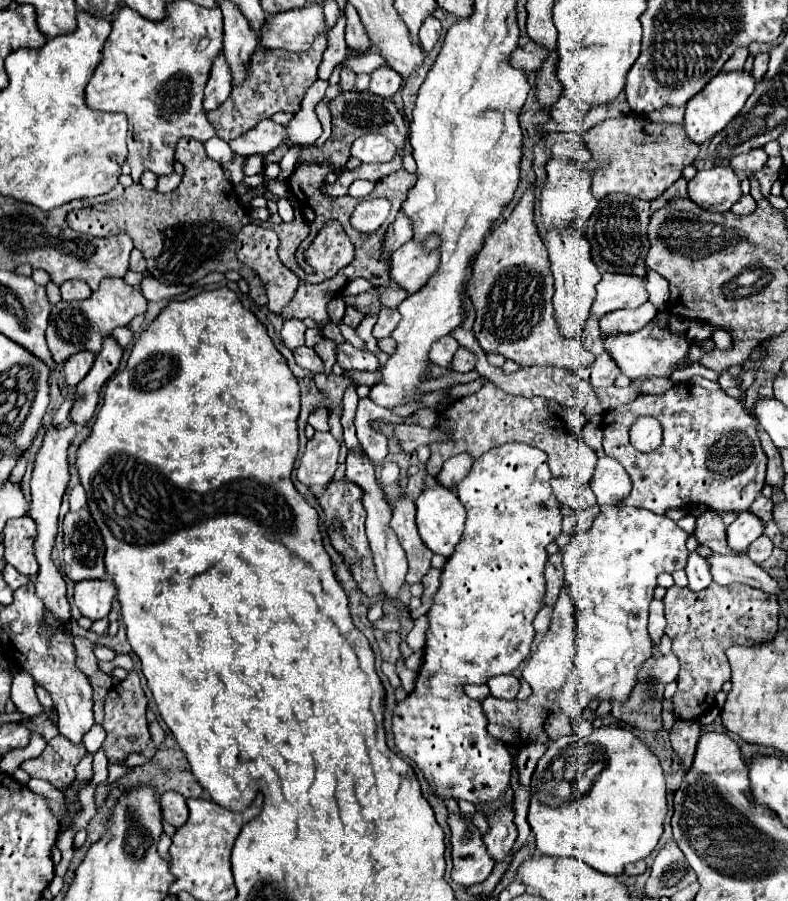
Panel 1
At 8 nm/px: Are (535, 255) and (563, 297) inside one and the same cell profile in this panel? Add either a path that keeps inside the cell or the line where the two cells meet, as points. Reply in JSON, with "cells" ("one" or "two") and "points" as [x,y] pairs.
{"cells":"two","points":[[545,239],[551,264],[551,273],[554,275],[555,292],[551,303],[554,305],[555,321],[558,321],[559,333],[566,337]]}

